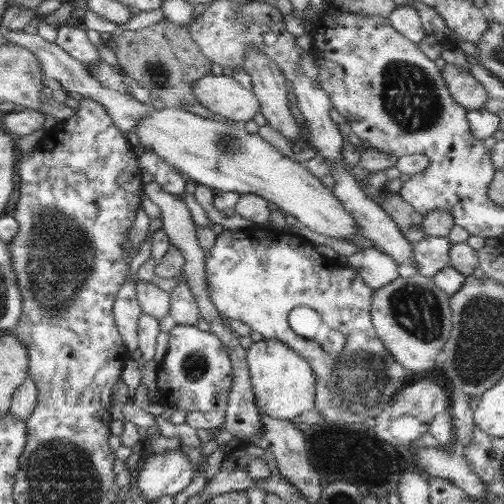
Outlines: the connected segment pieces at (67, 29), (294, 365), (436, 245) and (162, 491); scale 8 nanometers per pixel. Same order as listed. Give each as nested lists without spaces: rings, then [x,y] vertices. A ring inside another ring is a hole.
[[[76,22],[71,26],[63,23],[58,25],[57,29],[57,39],[55,42],[73,58],[85,64],[99,61],[100,57],[97,46],[89,38],[87,31],[76,27]]]
[[[275,338],[252,342],[246,348],[245,362],[253,391],[254,405],[270,417],[291,421],[302,412],[313,409],[315,374],[310,365],[287,345]]]
[[[424,236],[422,240],[415,242],[413,247],[413,263],[416,274],[430,277],[448,264],[449,244],[452,242],[437,236]]]
[[[173,449],[146,455],[138,474],[137,487],[151,502],[165,496],[173,497],[191,486],[195,464],[183,450]]]

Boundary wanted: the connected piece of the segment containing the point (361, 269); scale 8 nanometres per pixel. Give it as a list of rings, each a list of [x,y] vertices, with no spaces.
[[[375,246],[360,247],[359,250],[347,257],[344,266],[355,271],[363,279],[363,283],[373,290],[379,289],[399,277],[398,264],[391,260],[387,253],[381,252]]]

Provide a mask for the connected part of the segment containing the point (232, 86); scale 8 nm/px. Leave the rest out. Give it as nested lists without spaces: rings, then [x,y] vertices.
[[[203,76],[195,82],[196,98],[211,113],[235,124],[244,124],[260,113],[259,102],[252,90],[242,88],[232,76]]]

